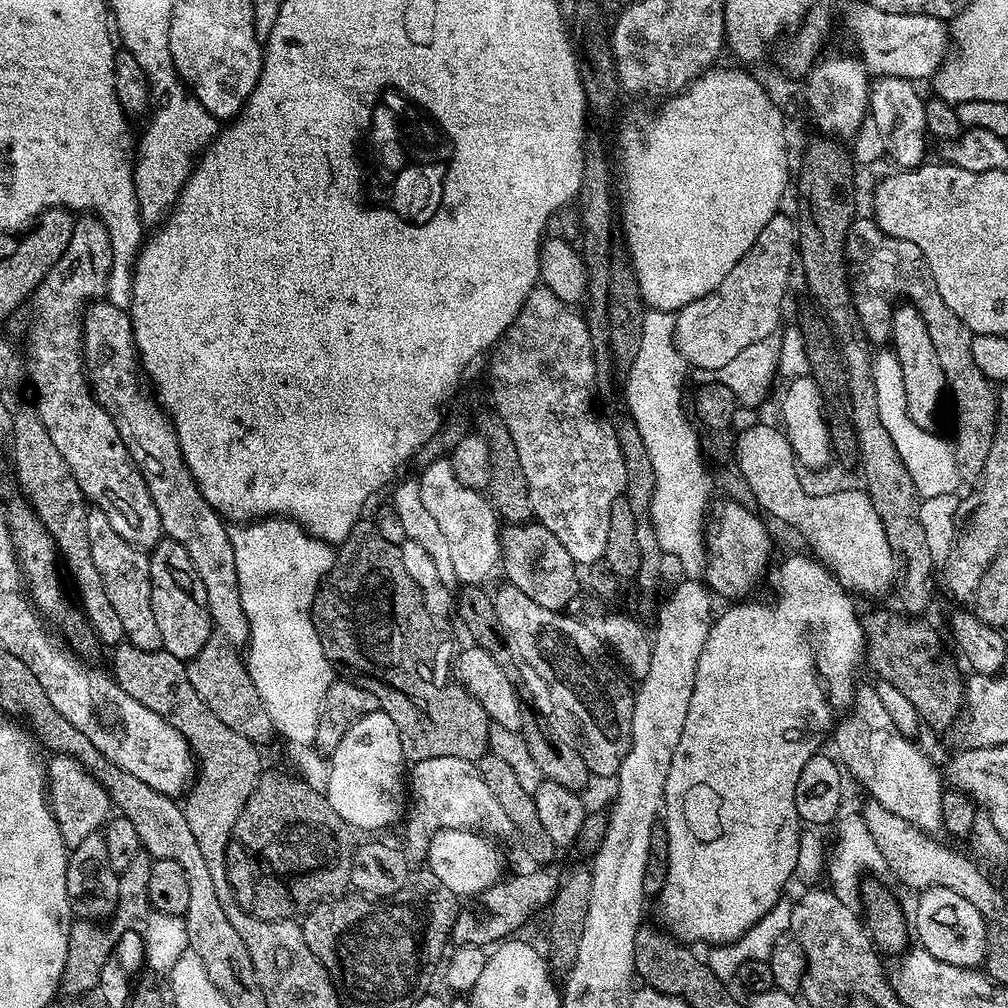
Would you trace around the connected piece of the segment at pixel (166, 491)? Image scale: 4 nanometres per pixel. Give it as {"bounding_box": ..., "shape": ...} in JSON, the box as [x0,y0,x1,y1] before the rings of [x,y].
{"bounding_box":[82,298,248,646],"shape":[[[101,298],[93,300],[84,309],[82,323],[82,351],[88,383],[96,401],[118,426],[118,434],[122,442],[126,442],[126,450],[130,450],[130,458],[134,458],[146,482],[146,490],[150,490],[150,498],[154,498],[158,518],[162,518],[164,536],[178,542],[178,546],[190,554],[190,562],[194,562],[194,570],[198,570],[198,578],[202,578],[202,586],[206,586],[206,606],[210,610],[213,629],[233,646],[247,645],[248,623],[238,598],[229,529],[224,526],[225,521],[219,511],[208,505],[195,476],[190,474],[188,462],[182,458],[180,437],[169,413],[149,393],[149,397],[144,393],[131,315],[112,305],[108,299]]]}

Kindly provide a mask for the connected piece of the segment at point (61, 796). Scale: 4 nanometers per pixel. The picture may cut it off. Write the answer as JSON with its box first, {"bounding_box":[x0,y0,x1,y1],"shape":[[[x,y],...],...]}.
{"bounding_box":[46,754,113,846],"shape":[[[56,754],[51,759],[52,761],[47,761],[46,764],[48,804],[58,822],[64,843],[75,846],[78,842],[90,838],[90,834],[101,831],[108,823],[113,811],[112,799],[103,786],[74,758]]]}

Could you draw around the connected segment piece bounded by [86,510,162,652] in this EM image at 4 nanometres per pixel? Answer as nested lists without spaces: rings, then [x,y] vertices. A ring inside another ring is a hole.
[[[92,510],[86,518],[86,534],[90,534],[90,558],[98,569],[98,578],[102,578],[102,590],[114,606],[114,614],[122,621],[124,640],[138,646],[138,650],[162,649],[162,634],[158,634],[158,622],[154,618],[154,606],[150,598],[150,566],[148,556],[136,548],[126,538],[121,538],[110,526],[106,514]]]

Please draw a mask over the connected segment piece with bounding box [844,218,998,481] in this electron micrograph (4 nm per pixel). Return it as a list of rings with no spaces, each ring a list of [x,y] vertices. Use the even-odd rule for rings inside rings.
[[[856,218],[848,228],[844,250],[852,304],[856,307],[865,336],[873,345],[884,346],[889,343],[892,310],[901,298],[915,304],[922,314],[926,330],[930,330],[930,338],[934,342],[934,350],[938,350],[950,400],[952,396],[956,403],[956,424],[960,429],[956,432],[954,449],[959,461],[959,473],[965,481],[975,481],[984,474],[986,454],[990,454],[990,442],[996,433],[998,398],[983,368],[974,366],[974,333],[961,322],[958,314],[954,314],[954,310],[950,310],[950,306],[946,306],[946,302],[942,302],[942,294],[938,294],[938,286],[930,274],[926,258],[922,250],[914,246],[914,242],[906,242],[906,238],[894,238],[886,234],[871,218]]]

